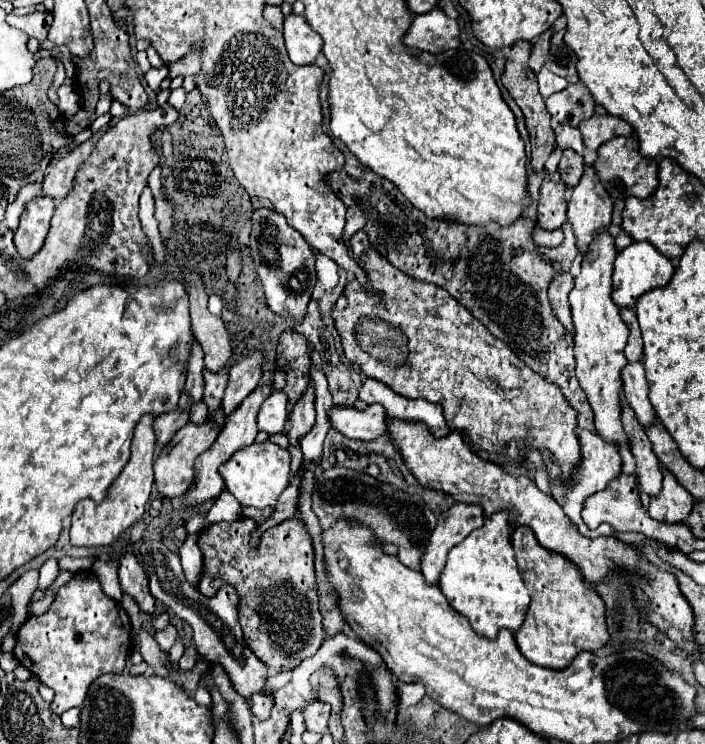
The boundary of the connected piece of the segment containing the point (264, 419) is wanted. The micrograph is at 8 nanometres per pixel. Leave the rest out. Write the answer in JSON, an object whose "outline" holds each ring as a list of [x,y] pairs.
{"outline":[[[273,391],[261,405],[257,415],[259,431],[269,435],[281,433],[287,425],[287,395],[283,391]]]}

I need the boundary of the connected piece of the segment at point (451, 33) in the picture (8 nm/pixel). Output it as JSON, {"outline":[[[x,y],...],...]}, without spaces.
{"outline":[[[433,9],[429,13],[415,17],[409,31],[405,33],[403,43],[407,47],[417,47],[421,51],[441,53],[443,49],[433,47],[431,43],[433,37],[445,37],[447,39],[445,49],[459,47],[459,25],[455,19],[449,19],[441,9]]]}

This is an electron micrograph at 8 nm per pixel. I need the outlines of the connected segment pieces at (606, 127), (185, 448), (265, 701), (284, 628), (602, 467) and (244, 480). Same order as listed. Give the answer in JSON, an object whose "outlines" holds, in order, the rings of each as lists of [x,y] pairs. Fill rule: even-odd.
{"outlines":[[[[593,115],[579,127],[583,135],[583,143],[587,149],[599,149],[605,141],[617,137],[617,135],[631,135],[633,129],[629,123],[625,123],[619,117],[613,115]]],[[[205,421],[203,425],[195,425],[195,423],[187,423],[185,427],[181,427],[173,441],[169,445],[165,445],[165,449],[161,449],[161,453],[155,459],[155,485],[157,491],[165,497],[181,497],[189,485],[193,483],[193,461],[197,459],[197,455],[201,455],[207,447],[211,447],[211,443],[217,439],[219,435],[219,425],[215,421]]],[[[253,695],[251,697],[251,711],[257,719],[269,719],[269,713],[273,709],[273,699],[265,695]]],[[[241,517],[233,523],[217,523],[201,531],[199,549],[203,553],[203,575],[199,583],[199,591],[207,597],[215,595],[221,585],[233,585],[239,595],[239,619],[243,627],[245,641],[249,649],[273,671],[289,671],[295,669],[303,659],[313,657],[323,643],[323,627],[319,613],[319,597],[315,585],[315,569],[313,569],[313,545],[307,529],[297,517],[291,517],[279,525],[267,529],[261,537],[257,551],[249,547],[251,531],[257,527],[253,519]]],[[[577,431],[577,437],[579,437],[579,445],[581,445],[581,463],[571,471],[569,475],[569,483],[567,483],[567,477],[559,471],[557,463],[553,461],[553,457],[549,455],[549,451],[545,449],[539,449],[539,455],[541,455],[541,461],[549,473],[549,487],[551,487],[551,493],[553,493],[553,499],[563,507],[565,515],[577,525],[581,527],[583,519],[581,519],[581,511],[577,509],[577,505],[583,505],[583,501],[593,495],[595,491],[603,489],[613,477],[617,477],[621,473],[621,455],[619,455],[619,449],[613,445],[613,443],[607,443],[603,441],[597,433],[591,433],[591,431]]],[[[265,441],[265,443],[253,443],[241,451],[237,451],[227,463],[221,465],[221,477],[225,479],[225,489],[241,503],[241,507],[273,507],[277,503],[277,497],[283,493],[283,489],[289,483],[289,453],[281,449],[279,445]]]]}

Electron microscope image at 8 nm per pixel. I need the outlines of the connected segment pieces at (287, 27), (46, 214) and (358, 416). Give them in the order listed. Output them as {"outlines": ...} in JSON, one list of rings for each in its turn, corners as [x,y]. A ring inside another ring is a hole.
{"outlines":[[[[287,15],[283,21],[285,45],[289,51],[289,59],[297,65],[309,65],[321,53],[321,37],[309,29],[305,17],[301,15]]],[[[45,195],[25,203],[25,209],[19,217],[19,227],[15,231],[15,247],[21,257],[29,259],[37,251],[41,251],[53,211],[55,211],[55,201]]],[[[377,403],[369,405],[363,411],[355,407],[333,405],[327,415],[331,427],[349,439],[373,441],[379,435],[387,435],[387,413]]]]}

